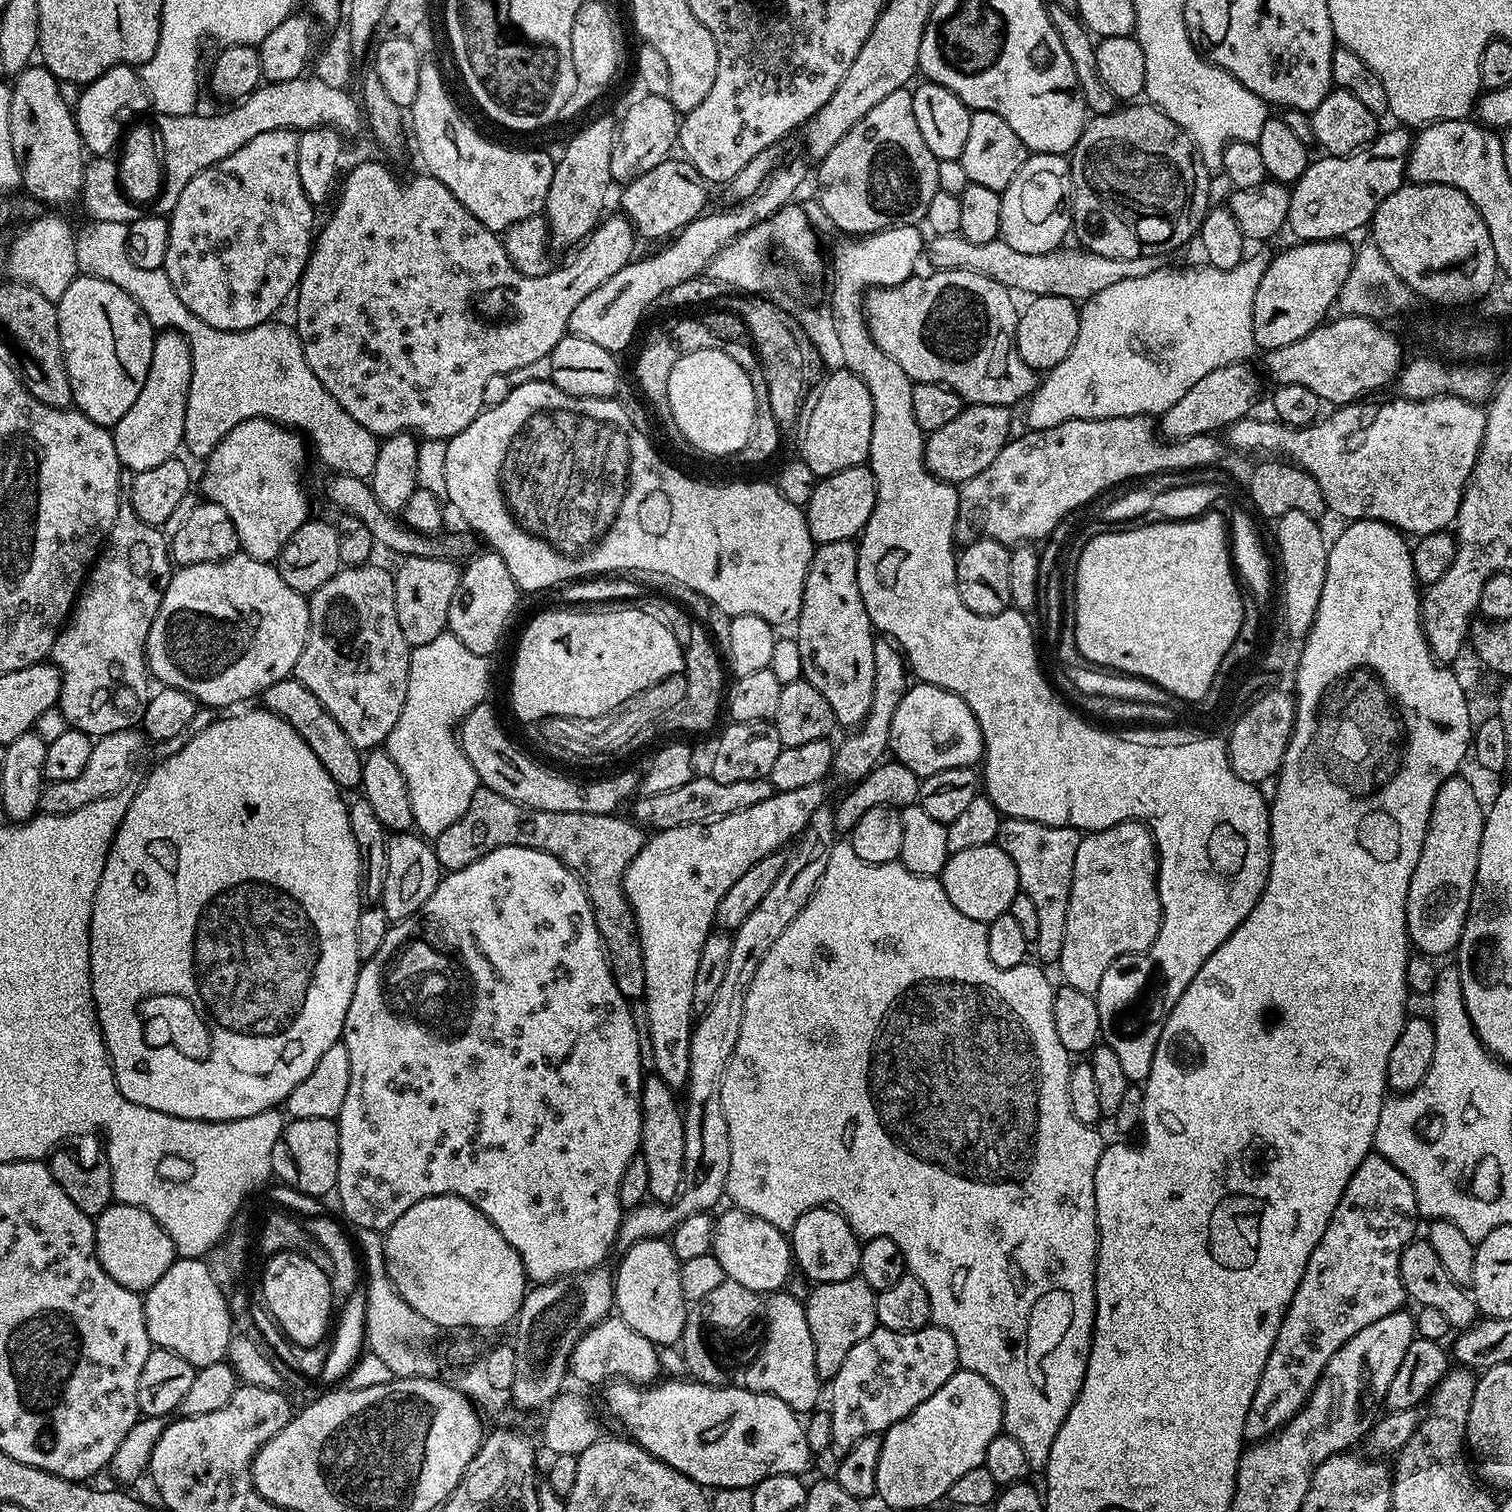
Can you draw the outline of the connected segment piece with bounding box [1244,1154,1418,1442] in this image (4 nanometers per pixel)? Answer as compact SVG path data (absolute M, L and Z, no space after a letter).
M1379 1154L1368 1155L1362 1162L1362 1166L1358 1166L1358 1170L1354 1170L1354 1174L1350 1178L1342 1198L1338 1198L1338 1206L1334 1206L1334 1214L1326 1226L1326 1234L1322 1234L1318 1246L1314 1246L1314 1254L1310 1254L1310 1262L1306 1262L1306 1270L1302 1274L1302 1282L1298 1282L1298 1290L1282 1318L1282 1326L1278 1330L1278 1338L1274 1338L1274 1346L1270 1350L1270 1358L1266 1358L1266 1366L1262 1370L1260 1381L1254 1390L1254 1402L1250 1402L1250 1410L1246 1414L1246 1422L1244 1423L1245 1441L1259 1442L1268 1439L1275 1432L1280 1431L1288 1423L1288 1419L1308 1401L1308 1395L1311 1394L1312 1387L1318 1382L1326 1362L1330 1362L1330 1358L1334 1358L1334 1354L1342 1345L1350 1342L1350 1338L1354 1338L1354 1334L1358 1334L1358 1330L1366 1330L1366 1326L1370 1326L1370 1322L1378 1322L1378 1318L1386 1318L1386 1314L1394 1314L1405 1307L1406 1293L1404 1283L1400 1277L1400 1259L1402 1258L1402 1250L1406 1250L1406 1246L1411 1244L1417 1235L1416 1220L1418 1221L1416 1195L1414 1194L1414 1186L1410 1186L1410 1178L1406 1178L1406 1174L1402 1174L1402 1170L1398 1170L1398 1166L1394 1166L1386 1158L1379 1156Z

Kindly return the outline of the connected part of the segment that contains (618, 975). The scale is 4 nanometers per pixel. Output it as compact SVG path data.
M483 786L477 788L466 814L434 837L436 857L445 873L457 872L470 862L498 850L502 846L522 846L549 852L560 859L586 890L588 901L608 954L612 977L629 998L643 997L640 984L642 950L640 936L636 932L636 919L624 893L624 871L630 866L634 854L642 850L646 832L635 819L623 820L620 814L574 814L554 810L534 810L522 804L515 804L510 798Z

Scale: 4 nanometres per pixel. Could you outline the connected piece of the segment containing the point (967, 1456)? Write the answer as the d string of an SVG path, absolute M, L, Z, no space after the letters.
M957 1370L922 1406L918 1406L902 1422L890 1426L882 1436L882 1454L878 1454L878 1478L876 1479L876 1496L888 1508L928 1508L931 1504L943 1501L948 1495L954 1481L962 1478L975 1468L984 1467L986 1446L1001 1435L1004 1427L1004 1400L982 1378L982 1374L974 1374Z

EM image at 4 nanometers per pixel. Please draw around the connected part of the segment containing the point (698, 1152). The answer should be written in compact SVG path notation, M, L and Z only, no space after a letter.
M828 806L819 808L795 841L792 856L790 852L785 859L782 874L778 874L774 886L770 886L770 894L766 894L766 898L754 906L746 922L731 933L732 945L726 974L714 998L703 1009L701 1016L704 1017L695 1021L690 1037L690 1078L682 1096L686 1138L684 1186L671 1204L645 1202L627 1209L620 1222L618 1244L621 1249L640 1240L667 1237L678 1222L682 1222L682 1218L699 1212L711 1213L712 1207L720 1199L725 1199L730 1174L730 1130L722 1110L722 1082L734 1054L734 1046L738 1046L742 1014L746 1010L746 994L750 990L750 982L754 982L754 974L758 974L758 966L762 966L762 958L766 958L766 950L782 938L782 930L786 930L786 926L798 918L806 902L810 902L822 874L826 874L826 862L837 842L835 811Z

